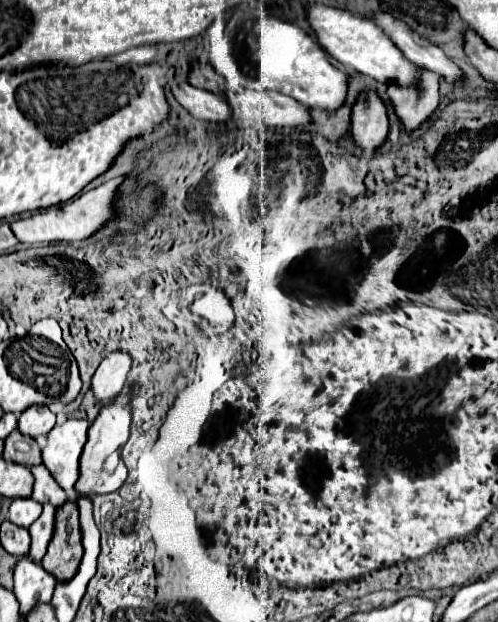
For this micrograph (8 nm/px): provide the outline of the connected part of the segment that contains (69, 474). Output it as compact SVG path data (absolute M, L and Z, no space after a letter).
M70 418L48 432L48 444L42 448L42 462L56 474L58 484L70 498L76 496L74 486L80 478L80 456L88 442L88 428L88 420Z

